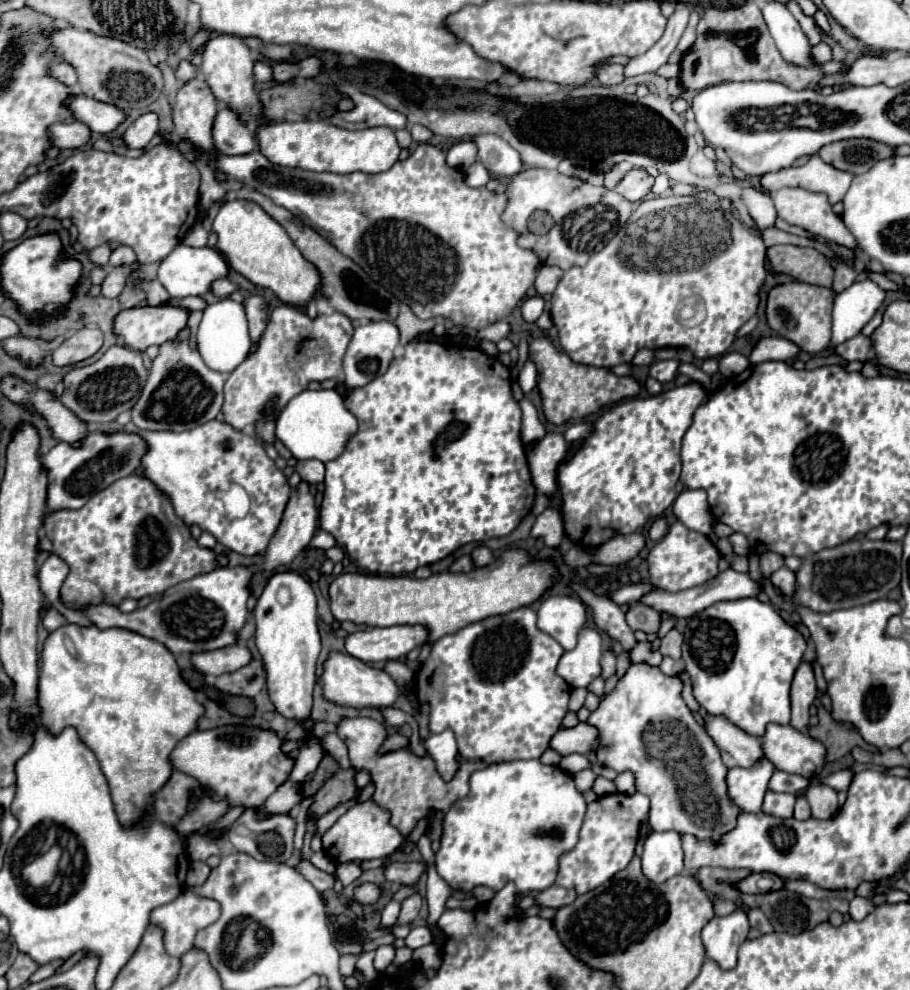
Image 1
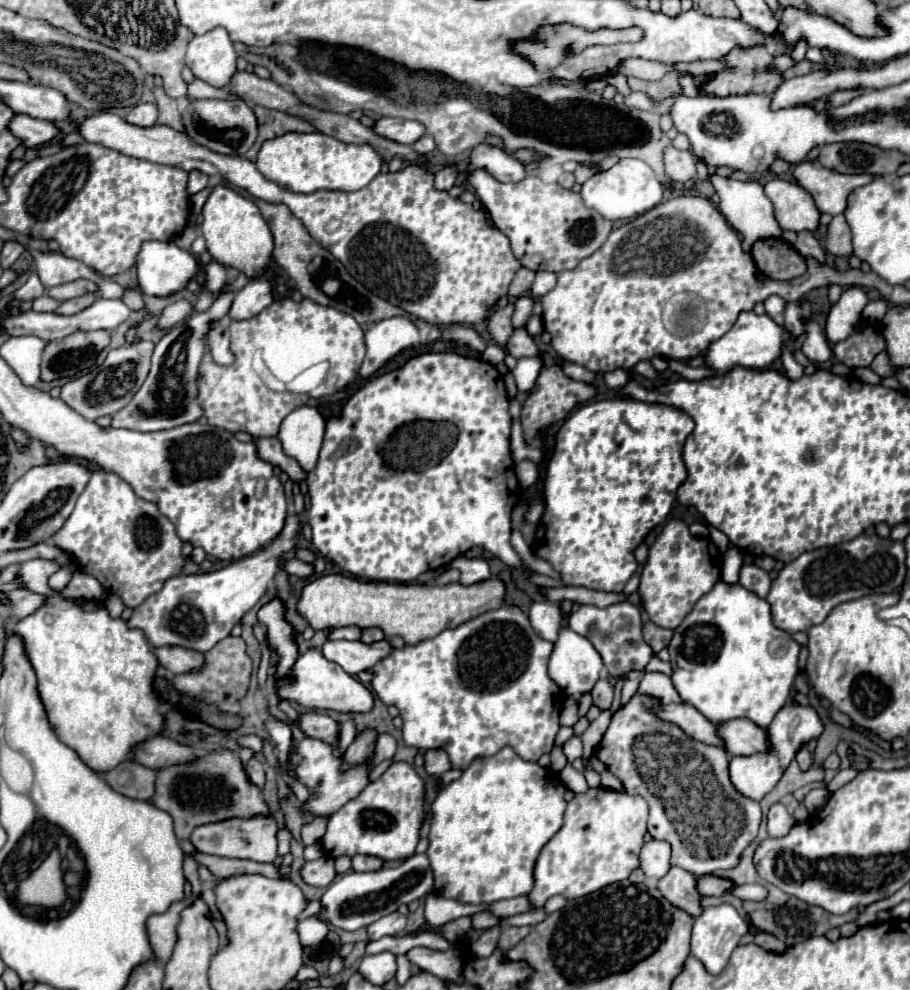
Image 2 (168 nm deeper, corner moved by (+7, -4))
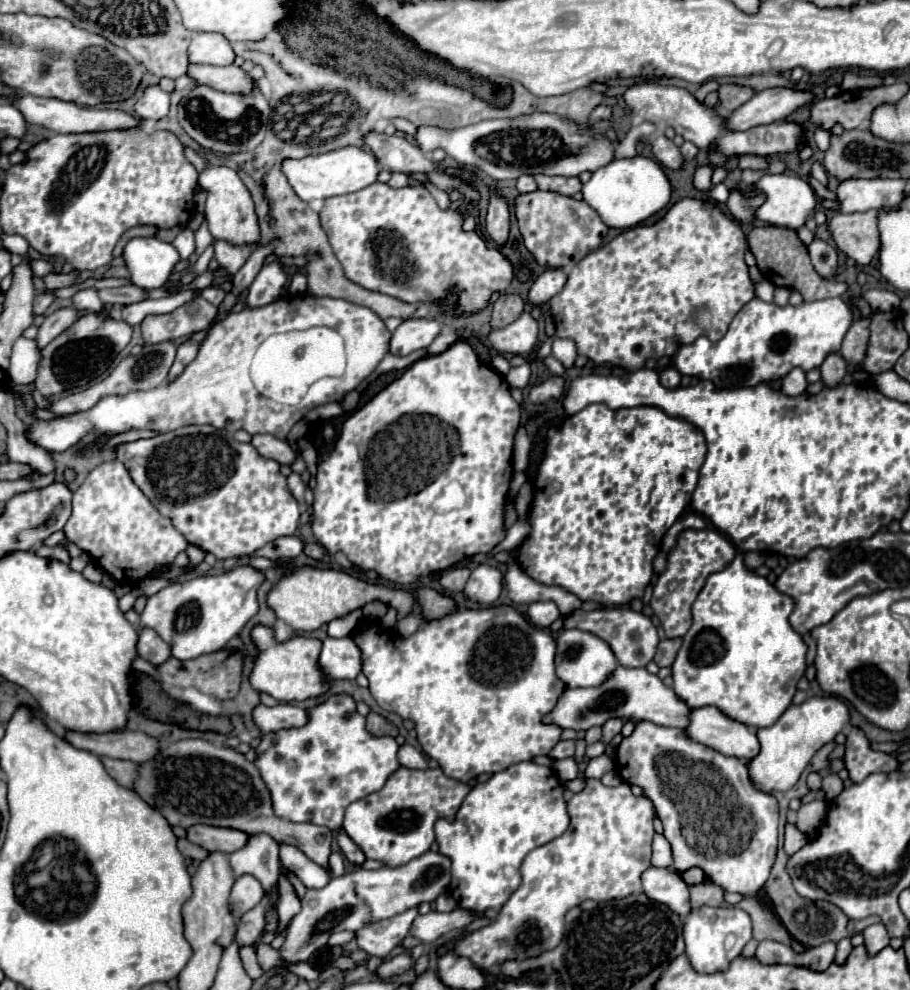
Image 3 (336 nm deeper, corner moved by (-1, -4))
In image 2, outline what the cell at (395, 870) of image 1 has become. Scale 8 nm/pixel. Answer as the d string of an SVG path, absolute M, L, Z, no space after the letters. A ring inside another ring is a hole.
M368 855L352 857L354 871L380 871L382 867L384 867L384 861L380 861L378 857L368 857Z

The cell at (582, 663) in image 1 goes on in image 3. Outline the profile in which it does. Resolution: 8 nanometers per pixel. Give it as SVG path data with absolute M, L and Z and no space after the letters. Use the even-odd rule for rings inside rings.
M566 629L556 639L556 675L566 687L598 687L618 667L610 645L594 633L580 629Z

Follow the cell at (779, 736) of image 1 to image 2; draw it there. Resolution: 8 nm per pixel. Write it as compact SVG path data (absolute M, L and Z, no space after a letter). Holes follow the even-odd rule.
M734 719L730 723L718 725L718 733L726 741L728 755L754 755L766 753L770 749L770 737L766 729L758 727L750 719Z

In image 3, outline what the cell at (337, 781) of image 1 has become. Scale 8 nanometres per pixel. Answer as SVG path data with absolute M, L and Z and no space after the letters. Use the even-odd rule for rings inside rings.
M370 711L366 719L368 719L366 727L368 727L368 731L370 731L370 733L374 733L374 735L390 735L390 737L396 737L396 735L398 735L396 725L394 725L394 723L390 723L386 717L382 717L382 715L378 715L378 713Z

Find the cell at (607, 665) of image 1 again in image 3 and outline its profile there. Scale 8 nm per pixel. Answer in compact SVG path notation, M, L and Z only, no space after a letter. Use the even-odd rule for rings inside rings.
M610 719L610 723L604 723L602 727L602 743L610 743L614 735L618 735L622 731L622 721L620 719Z

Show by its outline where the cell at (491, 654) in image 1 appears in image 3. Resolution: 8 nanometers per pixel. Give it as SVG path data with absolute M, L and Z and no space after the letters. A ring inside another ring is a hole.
M502 605L496 609L464 609L464 611L452 611L440 619L432 619L432 621L424 621L418 631L410 637L392 637L390 639L390 631L384 631L384 627L380 625L380 621L362 621L354 631L352 631L352 639L358 645L360 653L362 653L362 673L368 677L368 687L372 697L378 701L378 705L386 711L392 711L396 715L400 715L402 719L412 719L416 723L416 733L418 733L418 741L424 749L424 753L432 759L436 759L440 763L440 769L452 777L458 779L462 783L468 781L476 781L478 775L482 773L498 773L508 769L510 765L516 765L520 761L530 761L532 757L538 755L548 755L554 745L560 741L560 733L558 727L546 727L542 723L542 715L546 715L546 711L550 711L550 707L554 707L554 703L558 701L558 695L562 695L562 691L566 689L566 685L556 677L554 673L554 653L556 653L556 643L552 639L552 635L544 629L534 627L532 623L528 623L516 609Z

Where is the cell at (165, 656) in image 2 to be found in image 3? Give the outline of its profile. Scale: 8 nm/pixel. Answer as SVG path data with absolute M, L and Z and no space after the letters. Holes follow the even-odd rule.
M148 627L138 629L136 651L142 659L150 661L152 665L164 663L170 657L170 647L166 647L166 643L162 643L158 633L154 629L148 629Z

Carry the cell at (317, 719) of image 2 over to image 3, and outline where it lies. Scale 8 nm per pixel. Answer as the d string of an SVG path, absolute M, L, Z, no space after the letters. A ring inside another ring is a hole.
M278 703L274 707L256 705L252 709L252 719L256 727L266 733L278 731L282 727L302 727L302 723L306 723L306 711L292 703Z

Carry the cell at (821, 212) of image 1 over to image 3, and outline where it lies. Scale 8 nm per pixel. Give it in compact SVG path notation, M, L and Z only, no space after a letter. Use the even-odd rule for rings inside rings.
M766 173L766 175L762 175L756 183L752 183L750 189L744 187L744 195L746 197L766 195L766 201L754 211L754 217L764 221L764 223L778 225L778 227L788 227L788 229L794 229L794 231L798 231L804 225L808 213L812 213L814 207L816 207L816 197L814 197L812 187L806 181L802 181L800 177L786 175L786 173L780 173L780 175Z

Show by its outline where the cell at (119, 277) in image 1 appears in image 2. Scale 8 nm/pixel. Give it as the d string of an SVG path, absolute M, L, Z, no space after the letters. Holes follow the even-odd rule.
M86 293L86 295L82 295L82 297L74 297L74 299L68 299L68 301L64 301L60 307L58 307L58 313L62 313L62 315L72 315L72 313L78 313L78 311L82 311L82 309L86 309L86 307L90 307L92 303L94 303L94 293Z

